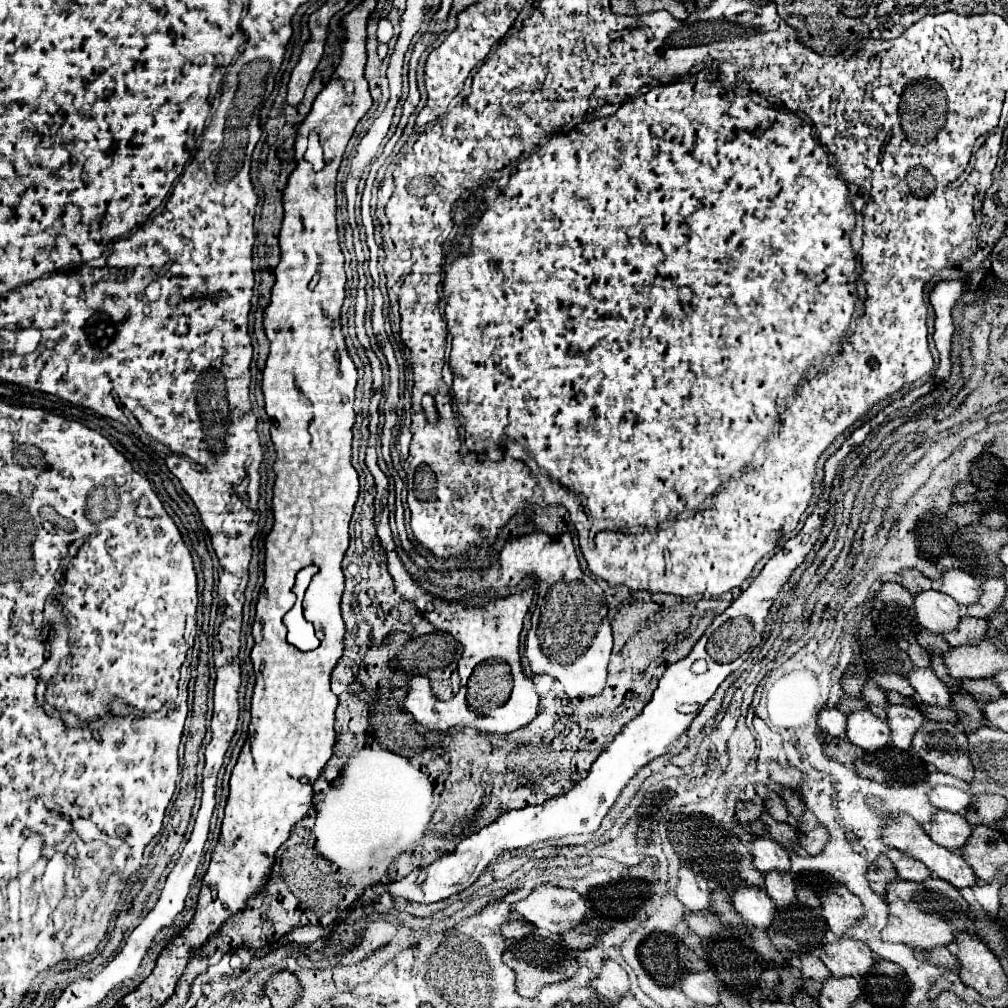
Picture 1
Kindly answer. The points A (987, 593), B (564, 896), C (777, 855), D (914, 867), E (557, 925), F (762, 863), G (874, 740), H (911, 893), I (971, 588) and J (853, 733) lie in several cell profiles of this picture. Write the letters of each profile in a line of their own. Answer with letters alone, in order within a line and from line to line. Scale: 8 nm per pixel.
A
B E
C F
D
G J
H
I

